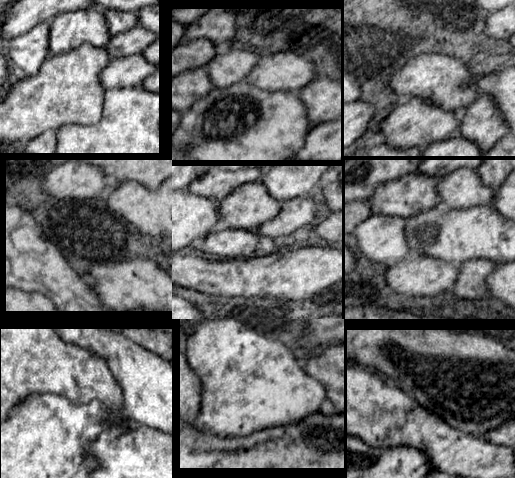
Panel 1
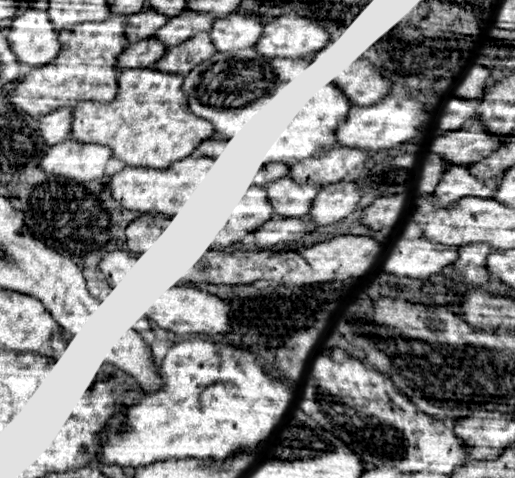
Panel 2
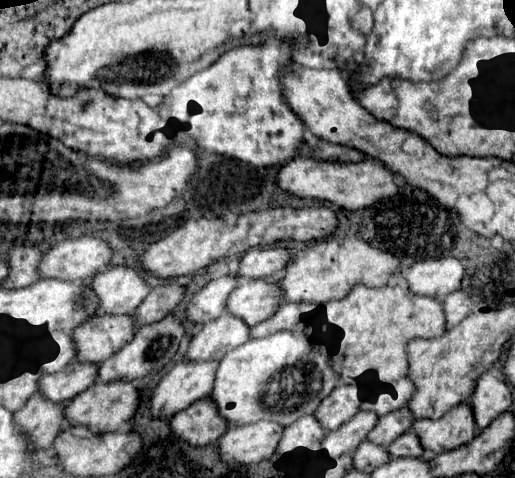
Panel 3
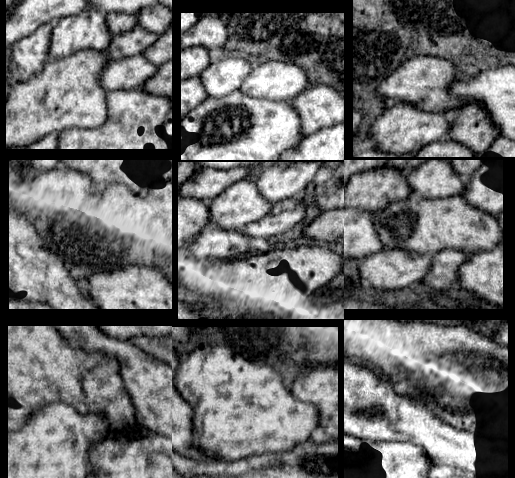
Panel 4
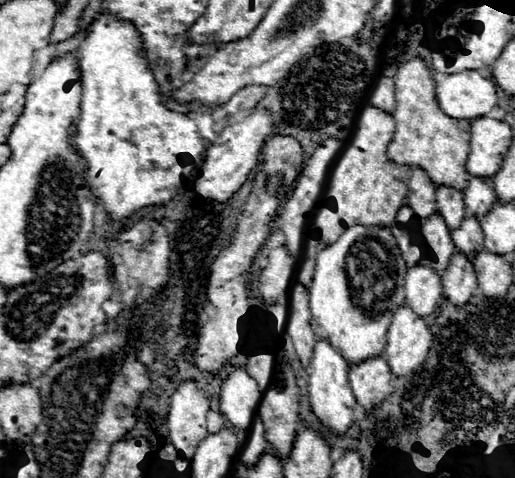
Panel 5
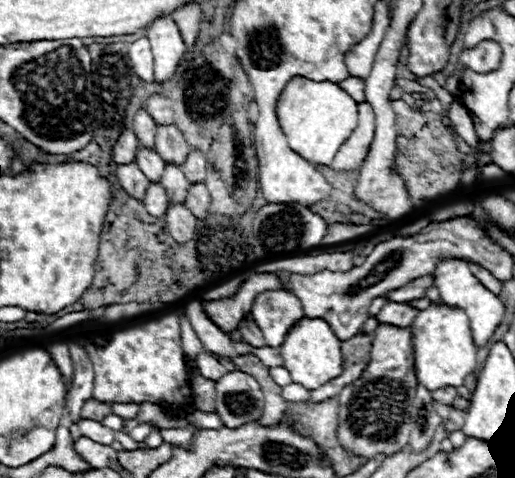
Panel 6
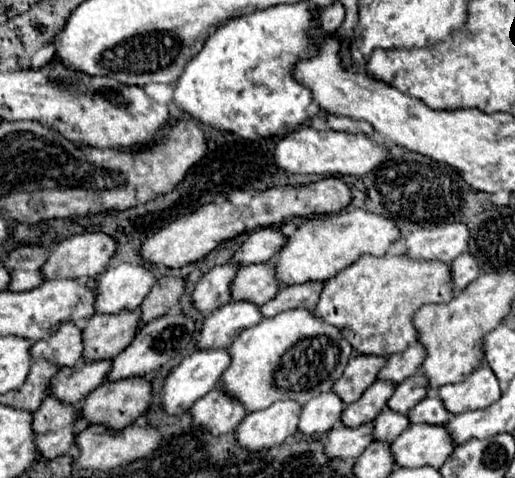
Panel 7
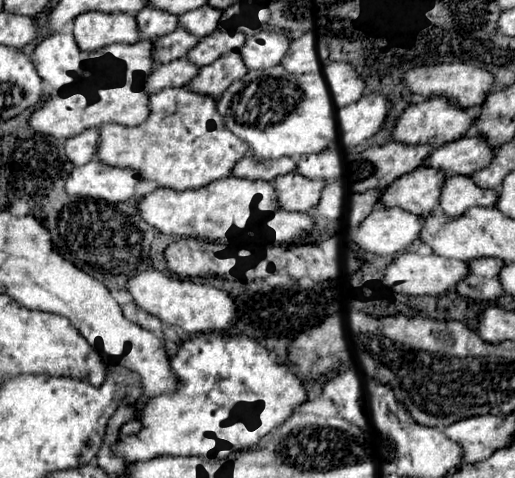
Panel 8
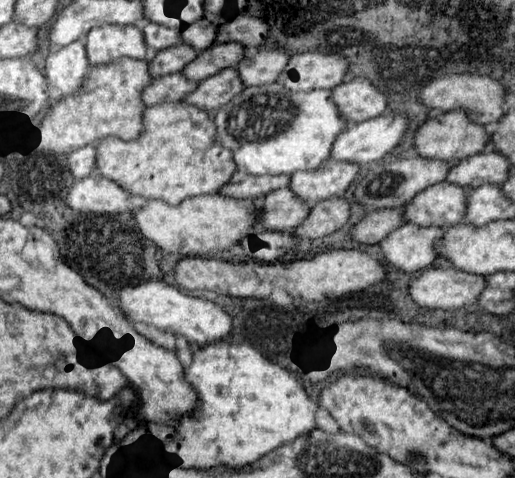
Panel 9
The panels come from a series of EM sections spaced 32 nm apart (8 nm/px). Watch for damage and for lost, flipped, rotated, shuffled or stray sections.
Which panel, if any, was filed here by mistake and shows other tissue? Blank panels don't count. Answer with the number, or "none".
6

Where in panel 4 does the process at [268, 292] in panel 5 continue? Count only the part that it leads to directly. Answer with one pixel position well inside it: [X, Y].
[212, 243]

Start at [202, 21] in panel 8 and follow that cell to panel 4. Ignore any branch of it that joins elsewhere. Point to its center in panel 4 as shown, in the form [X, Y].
[157, 19]

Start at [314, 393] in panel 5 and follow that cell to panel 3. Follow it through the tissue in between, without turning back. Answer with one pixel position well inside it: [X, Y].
[186, 382]

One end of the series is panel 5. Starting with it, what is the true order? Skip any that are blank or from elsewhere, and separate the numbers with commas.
5, 2, 8, 7, 9, 3, 1, 4

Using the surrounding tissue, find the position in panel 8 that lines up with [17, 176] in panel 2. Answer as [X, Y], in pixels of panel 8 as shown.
[46, 197]

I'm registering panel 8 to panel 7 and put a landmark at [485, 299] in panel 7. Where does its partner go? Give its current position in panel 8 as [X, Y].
[62, 116]

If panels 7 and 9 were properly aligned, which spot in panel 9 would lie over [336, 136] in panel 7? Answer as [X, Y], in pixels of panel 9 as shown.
[169, 327]

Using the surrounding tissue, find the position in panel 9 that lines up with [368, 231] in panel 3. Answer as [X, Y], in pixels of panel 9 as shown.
[148, 255]

